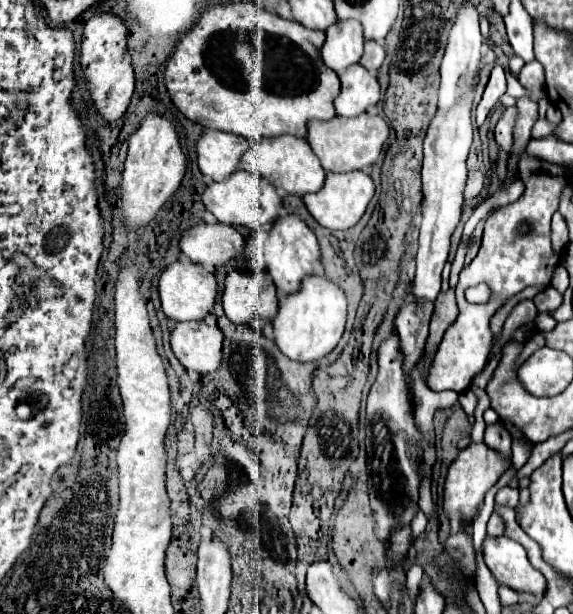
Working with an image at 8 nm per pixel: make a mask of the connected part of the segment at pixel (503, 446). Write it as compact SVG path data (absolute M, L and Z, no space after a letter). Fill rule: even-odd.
M492 424L492 426L488 426L488 428L486 428L486 434L484 434L484 442L486 442L488 448L500 452L502 458L506 458L506 460L512 458L512 450L510 450L510 446L512 446L512 436L510 436L510 432L508 432L502 424Z

